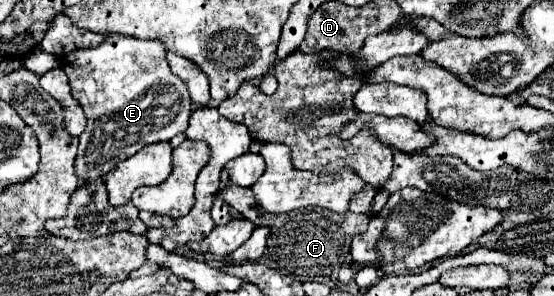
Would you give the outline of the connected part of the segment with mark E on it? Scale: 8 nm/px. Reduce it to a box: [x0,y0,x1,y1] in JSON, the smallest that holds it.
[63,34,191,184]

